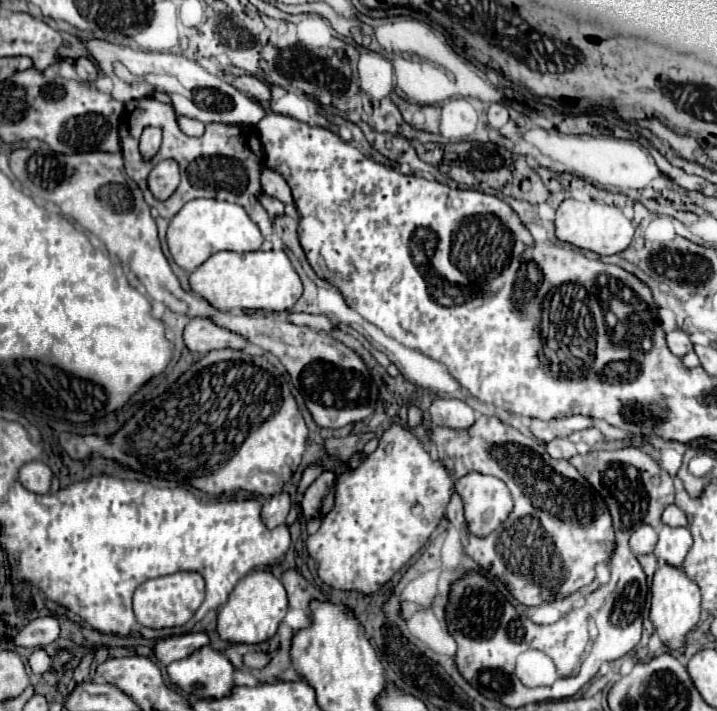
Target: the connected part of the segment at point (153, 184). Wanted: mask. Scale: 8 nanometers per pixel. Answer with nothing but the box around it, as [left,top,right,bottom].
[148,160,180,200]

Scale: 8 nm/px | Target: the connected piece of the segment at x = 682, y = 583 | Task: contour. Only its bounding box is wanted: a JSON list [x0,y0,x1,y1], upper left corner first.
[650,564,700,648]

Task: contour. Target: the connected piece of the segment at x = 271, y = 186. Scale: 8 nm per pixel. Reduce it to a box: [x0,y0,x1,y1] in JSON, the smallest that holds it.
[262,168,294,204]

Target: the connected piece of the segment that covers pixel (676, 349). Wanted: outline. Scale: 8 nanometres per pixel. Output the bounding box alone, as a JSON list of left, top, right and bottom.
[666,330,692,356]

